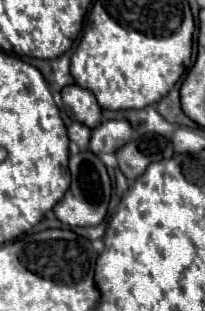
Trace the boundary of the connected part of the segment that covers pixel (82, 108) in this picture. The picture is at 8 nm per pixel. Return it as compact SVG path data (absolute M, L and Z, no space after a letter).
M70 85L62 89L62 103L64 111L72 121L84 123L86 127L94 129L94 125L102 123L102 109L94 95L78 85Z

